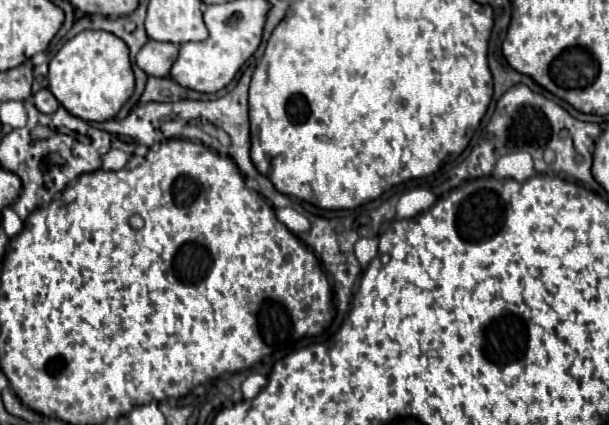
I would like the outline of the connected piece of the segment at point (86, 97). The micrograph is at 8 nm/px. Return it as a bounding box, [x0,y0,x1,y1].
[48,30,134,122]

